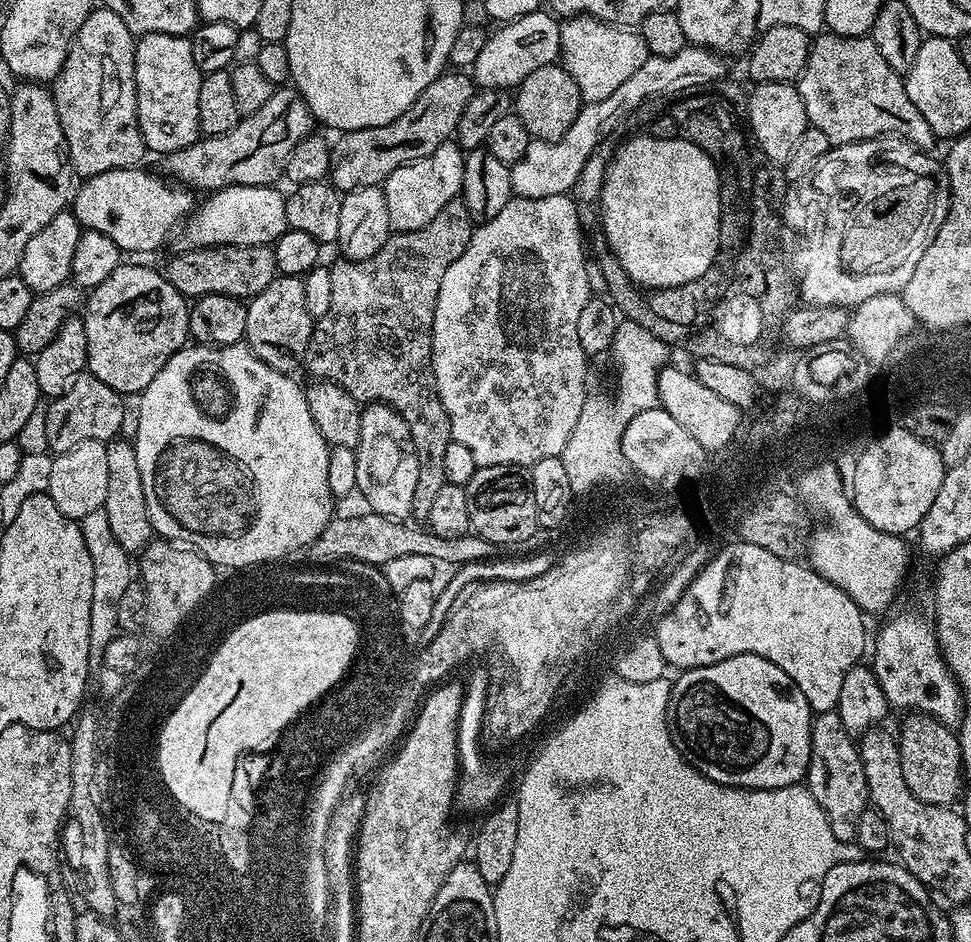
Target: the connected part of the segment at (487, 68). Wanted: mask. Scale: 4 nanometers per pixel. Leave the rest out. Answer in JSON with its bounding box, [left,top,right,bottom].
[470,11,561,90]

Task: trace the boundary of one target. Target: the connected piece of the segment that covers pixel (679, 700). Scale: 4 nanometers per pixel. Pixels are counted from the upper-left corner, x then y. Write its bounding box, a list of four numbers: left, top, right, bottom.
[668,654,812,788]

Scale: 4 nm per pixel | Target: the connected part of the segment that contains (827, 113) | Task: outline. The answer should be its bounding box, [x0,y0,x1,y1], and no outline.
[798,31,938,152]

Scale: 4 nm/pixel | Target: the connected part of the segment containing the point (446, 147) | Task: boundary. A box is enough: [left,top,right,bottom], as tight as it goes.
[382,142,465,232]

